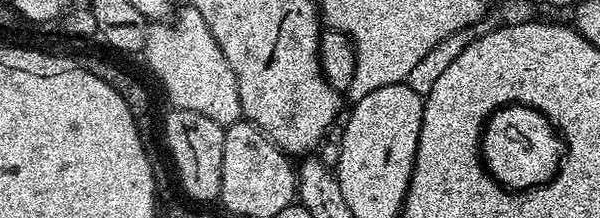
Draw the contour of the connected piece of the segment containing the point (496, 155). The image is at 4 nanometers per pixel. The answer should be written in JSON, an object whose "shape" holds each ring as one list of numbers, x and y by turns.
{"shape":[[508,104,501,110,496,110,483,127,483,141,481,143,481,157,488,174,496,182,511,182,511,186,528,186,530,182,543,182,551,170,555,170,555,158,565,153,565,143,558,130,551,125,551,121,539,110,522,104]]}

